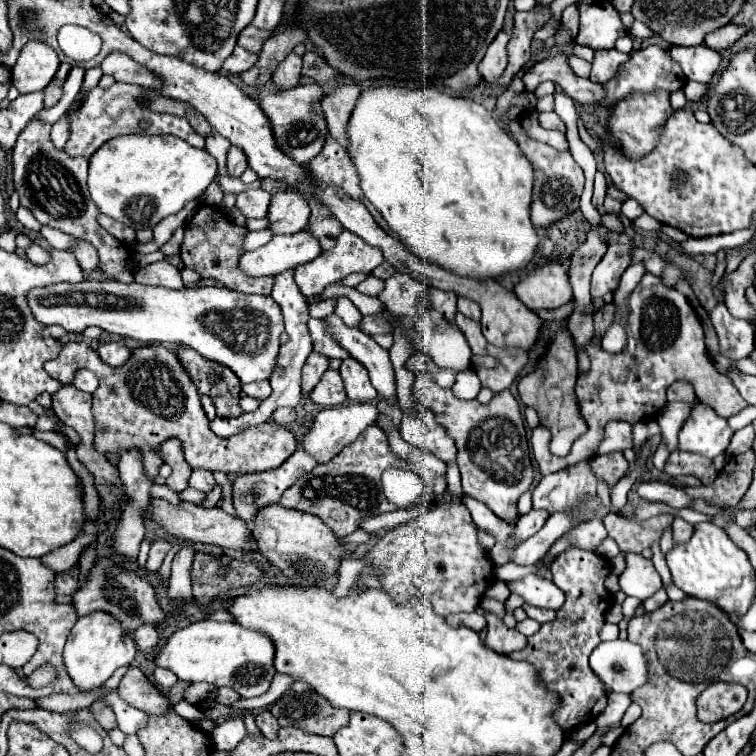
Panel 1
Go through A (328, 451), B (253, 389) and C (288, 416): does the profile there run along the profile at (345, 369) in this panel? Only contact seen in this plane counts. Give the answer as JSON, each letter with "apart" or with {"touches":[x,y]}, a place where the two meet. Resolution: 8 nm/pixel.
{"A":{"touches":[360,401]},"B":"apart","C":"apart"}

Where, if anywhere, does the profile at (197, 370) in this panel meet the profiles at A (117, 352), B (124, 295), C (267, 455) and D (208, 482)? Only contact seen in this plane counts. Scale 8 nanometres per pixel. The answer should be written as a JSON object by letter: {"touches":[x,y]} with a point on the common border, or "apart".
{"A":"apart","B":{"touches":[214,361]},"C":{"touches":[187,375]},"D":"apart"}

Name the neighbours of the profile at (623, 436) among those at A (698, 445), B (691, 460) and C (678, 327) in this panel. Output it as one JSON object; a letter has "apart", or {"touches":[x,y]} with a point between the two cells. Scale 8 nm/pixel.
{"A":"apart","B":"apart","C":{"touches":[603,429]}}

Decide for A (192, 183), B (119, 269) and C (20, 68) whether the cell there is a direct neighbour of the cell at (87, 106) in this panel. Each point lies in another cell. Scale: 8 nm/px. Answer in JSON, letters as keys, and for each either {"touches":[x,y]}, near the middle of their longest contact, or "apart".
{"A":{"touches":[147,134]},"B":{"touches":[74,157]},"C":"apart"}

